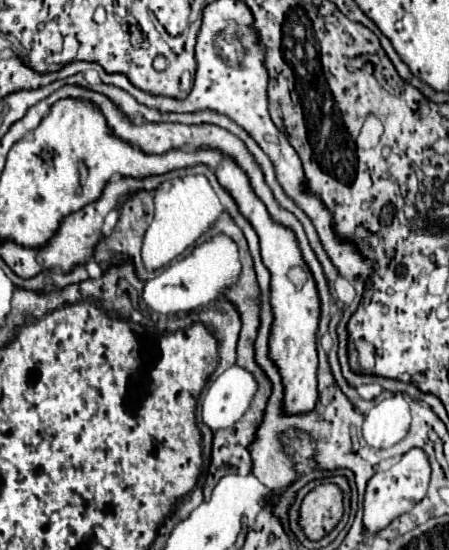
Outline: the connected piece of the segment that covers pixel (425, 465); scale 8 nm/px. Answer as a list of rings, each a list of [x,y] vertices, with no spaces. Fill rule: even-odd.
[[[418,447],[404,453],[400,457],[400,461],[394,463],[390,469],[378,471],[368,481],[368,487],[366,487],[366,497],[364,497],[364,527],[366,527],[366,531],[376,533],[376,531],[388,527],[390,521],[396,519],[398,515],[410,511],[420,499],[424,499],[428,481],[430,481],[428,455]]]

